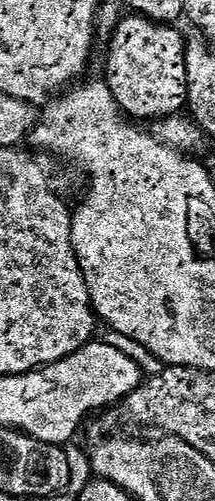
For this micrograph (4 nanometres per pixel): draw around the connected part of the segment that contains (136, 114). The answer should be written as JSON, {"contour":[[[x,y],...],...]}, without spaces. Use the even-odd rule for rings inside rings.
{"contour":[[[142,16],[130,17],[120,17],[109,39],[107,87],[128,119],[154,120],[180,113],[187,105],[187,43],[184,35],[179,35],[174,25],[151,22]]]}

